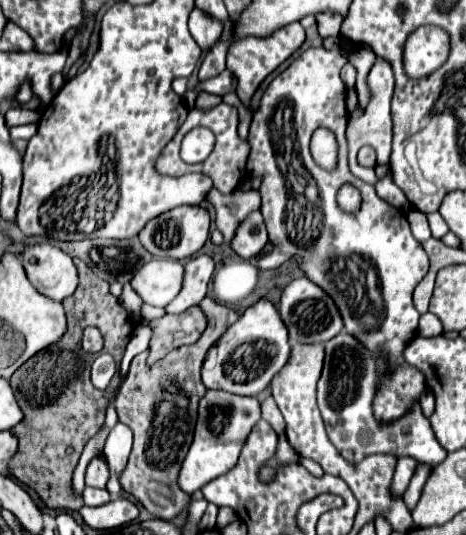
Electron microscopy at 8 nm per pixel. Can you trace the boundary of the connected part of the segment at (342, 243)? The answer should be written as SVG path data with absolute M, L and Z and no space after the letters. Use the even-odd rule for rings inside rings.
M309 48L267 86L259 102L259 108L253 112L253 122L249 128L251 152L247 158L247 172L253 178L261 178L261 186L259 186L261 214L265 218L271 244L279 246L287 256L295 258L299 268L309 276L309 280L323 286L323 290L335 300L335 304L339 304L345 330L351 336L357 336L361 344L367 344L373 350L381 350L389 356L389 362L393 368L391 368L389 378L381 382L373 408L379 420L391 420L391 418L403 416L403 412L407 412L411 404L419 398L419 394L425 390L423 374L417 368L411 368L409 364L405 364L401 352L407 346L407 342L413 338L413 332L417 330L419 312L413 306L413 290L419 284L419 280L427 274L429 258L423 246L413 238L403 210L381 200L375 188L355 178L347 166L347 138L345 138L345 128L349 120L349 112L345 104L347 88L339 78L339 72L345 62L347 62L347 52L343 48L333 48L333 50ZM321 126L335 132L337 142L339 142L341 162L339 162L339 168L335 168L333 172L319 168L309 154L309 138ZM345 182L351 182L353 186L357 186L363 196L361 210L355 214L341 212L335 202L335 194L339 186ZM291 186L295 190L295 198L297 194L301 194L303 198L299 196L299 200L291 200Z

